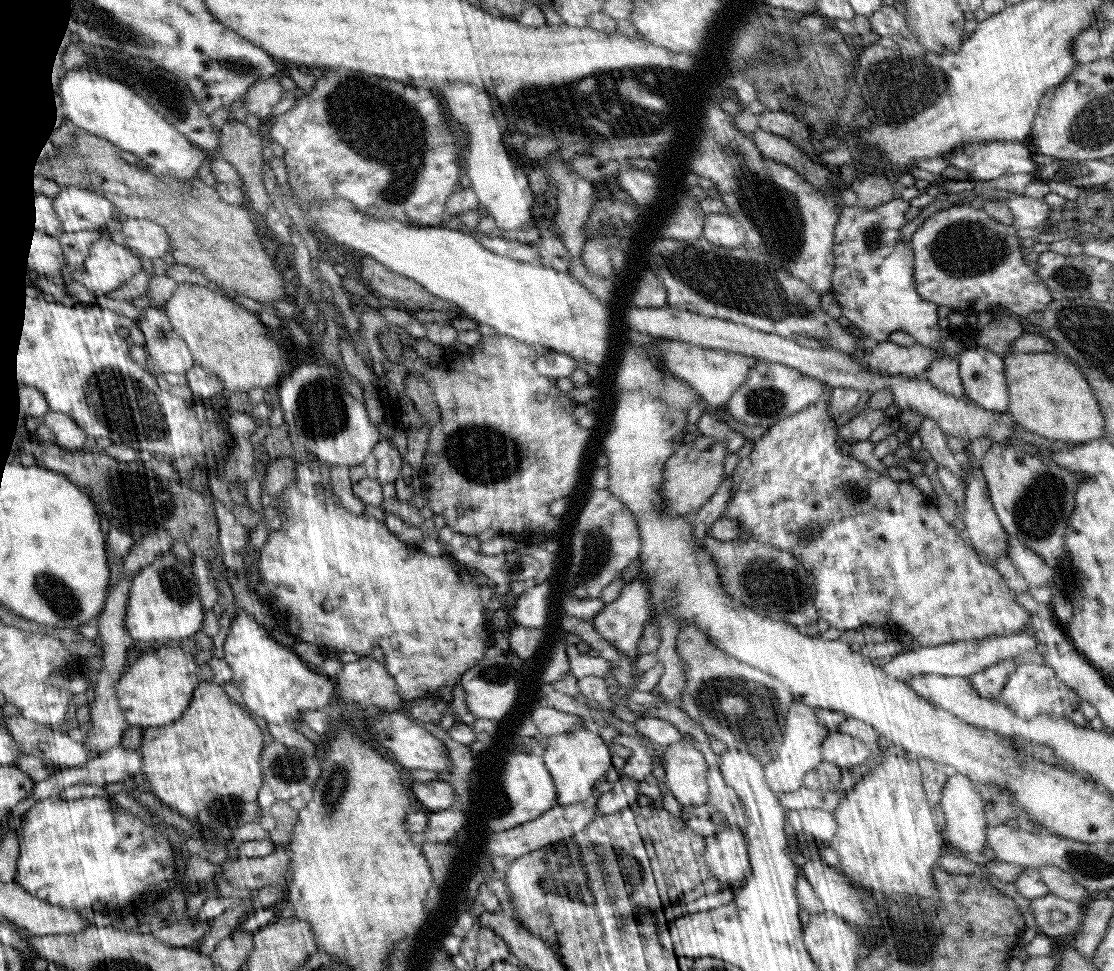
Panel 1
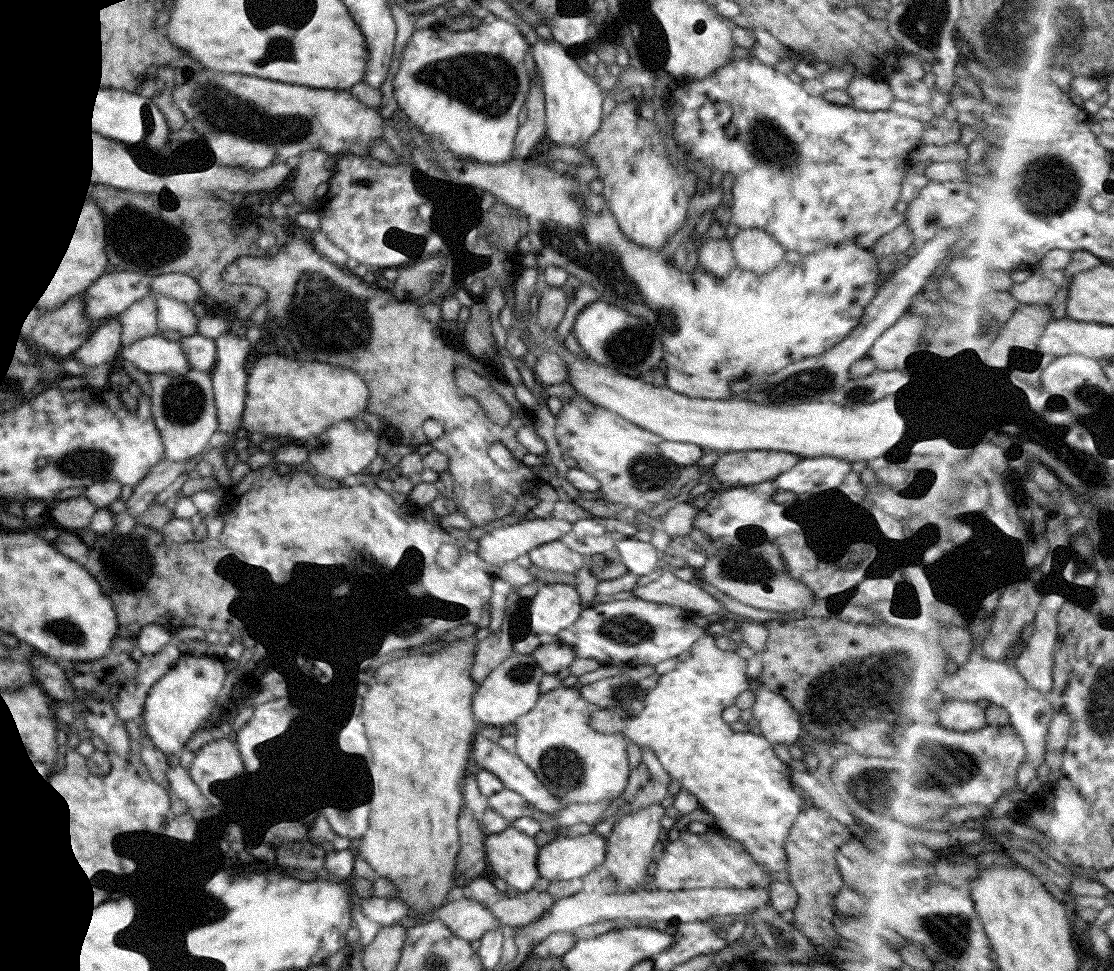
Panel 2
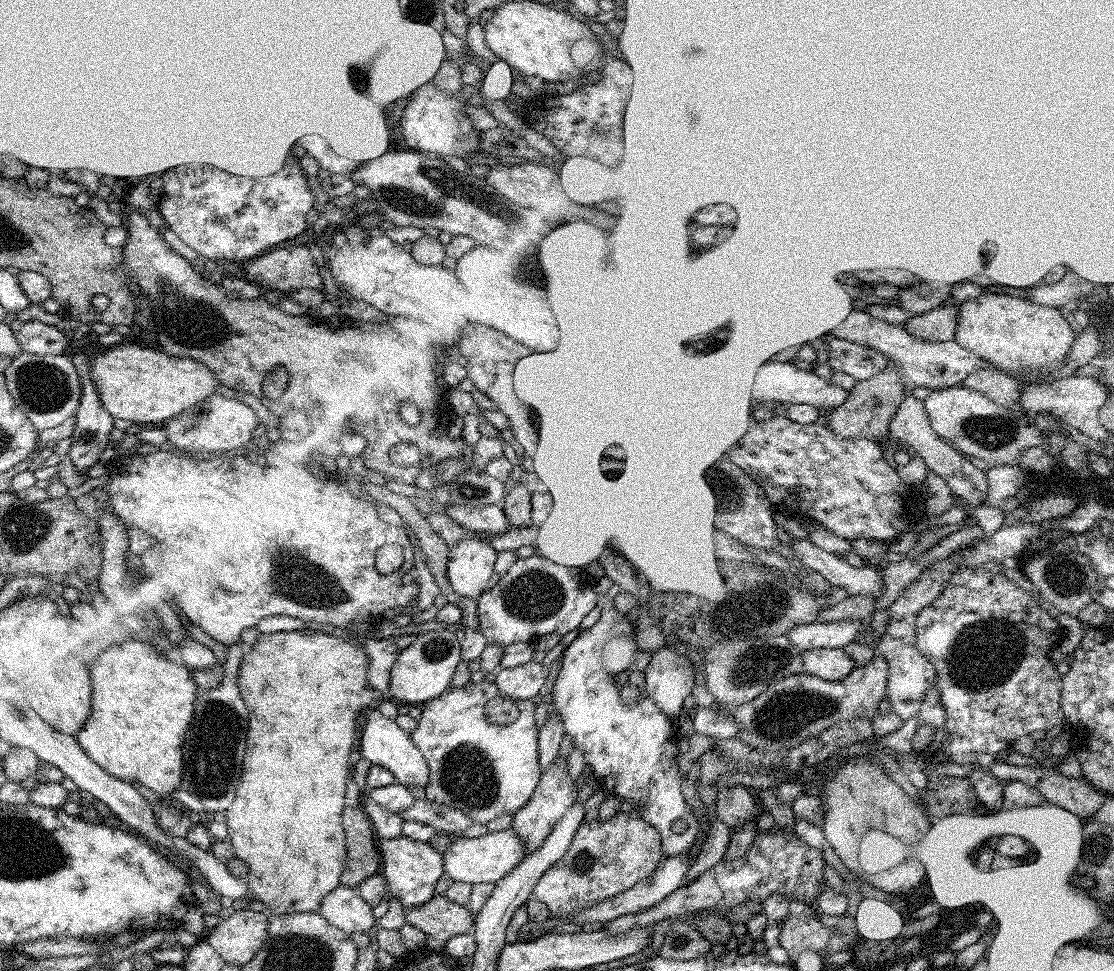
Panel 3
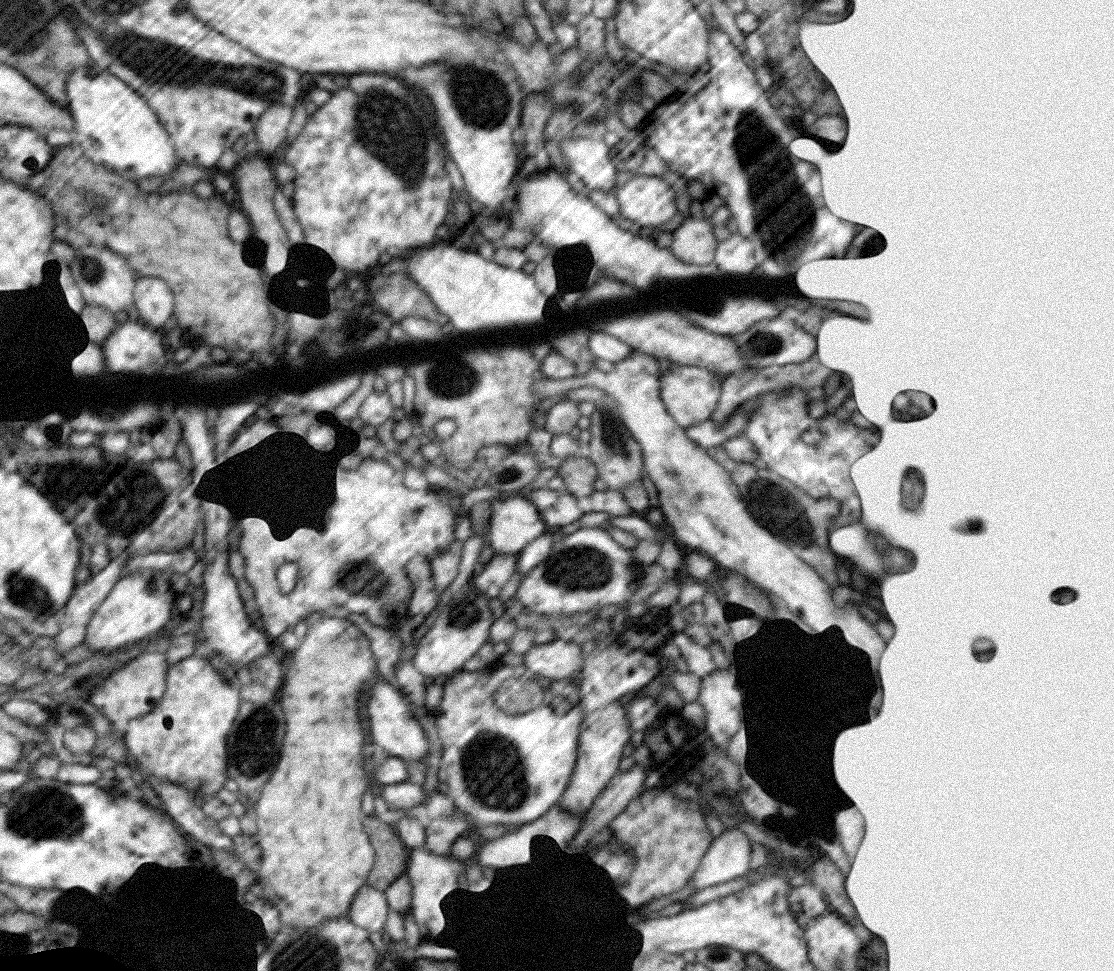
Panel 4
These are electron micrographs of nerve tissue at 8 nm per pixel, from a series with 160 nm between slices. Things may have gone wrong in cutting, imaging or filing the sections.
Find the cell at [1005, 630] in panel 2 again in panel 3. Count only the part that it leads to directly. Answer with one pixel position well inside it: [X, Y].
[858, 607]

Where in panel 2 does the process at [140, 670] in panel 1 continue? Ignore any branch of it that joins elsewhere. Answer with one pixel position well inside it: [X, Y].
[219, 772]

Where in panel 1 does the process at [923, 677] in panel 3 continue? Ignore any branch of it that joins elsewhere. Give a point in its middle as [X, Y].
[967, 825]

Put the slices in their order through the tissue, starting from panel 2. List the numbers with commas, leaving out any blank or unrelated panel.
2, 3, 4, 1

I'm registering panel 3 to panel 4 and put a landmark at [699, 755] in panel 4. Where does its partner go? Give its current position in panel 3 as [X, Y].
[653, 757]

